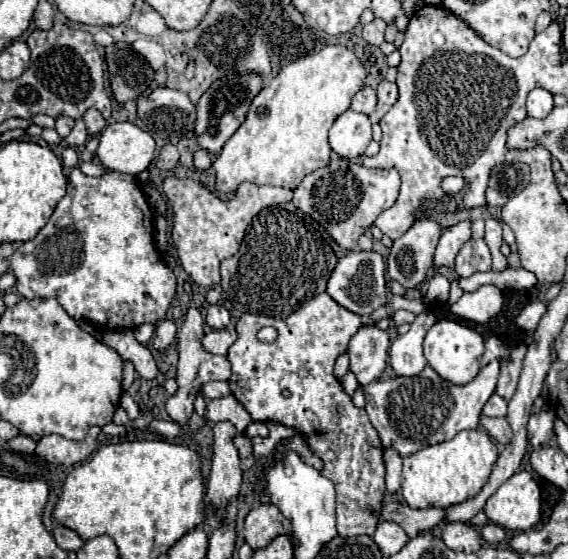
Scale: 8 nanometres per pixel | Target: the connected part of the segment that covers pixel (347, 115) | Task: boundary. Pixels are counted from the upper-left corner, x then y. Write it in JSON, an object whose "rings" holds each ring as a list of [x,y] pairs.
{"rings":[[[347,109],[337,117],[333,127],[329,129],[329,145],[331,149],[347,159],[355,161],[365,153],[365,147],[371,141],[371,121],[367,115]]]}

